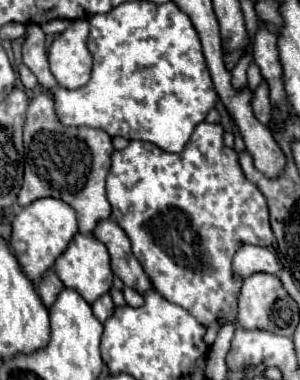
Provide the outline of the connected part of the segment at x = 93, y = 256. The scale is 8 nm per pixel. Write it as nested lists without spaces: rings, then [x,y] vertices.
[[[80,232],[74,234],[74,238],[66,246],[66,250],[54,262],[54,272],[58,274],[58,278],[62,280],[62,284],[66,288],[74,288],[76,292],[80,292],[80,296],[88,304],[92,304],[98,296],[106,294],[112,288],[112,278],[114,278],[106,246],[102,242],[98,242],[94,236],[86,236]]]

